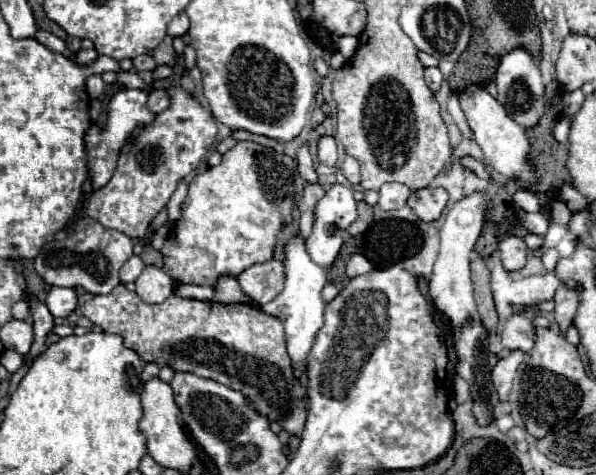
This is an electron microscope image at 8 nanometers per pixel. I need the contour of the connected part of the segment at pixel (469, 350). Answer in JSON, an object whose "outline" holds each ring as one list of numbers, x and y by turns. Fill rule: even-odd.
{"outline":[[470,318,470,322,466,322,466,326,462,326,460,334,456,332,456,336,454,336,454,348,458,354,456,372,470,384,472,400,474,400,474,416,480,426,486,426,492,422,492,410,498,406,498,396,496,396,496,390,490,380,490,372,496,366,498,356,494,352,490,352,488,346,490,346,488,330,482,326,480,318]]}

